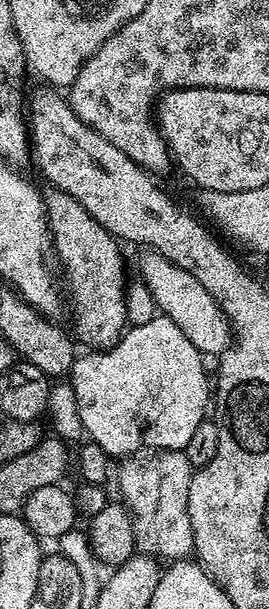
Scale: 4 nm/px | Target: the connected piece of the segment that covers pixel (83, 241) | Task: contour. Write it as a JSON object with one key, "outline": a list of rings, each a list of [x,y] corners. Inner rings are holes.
{"outline":[[[50,191],[45,194],[46,202],[46,219],[50,222],[50,240],[52,242],[52,253],[62,264],[60,268],[61,276],[64,278],[64,289],[68,294],[68,305],[74,308],[74,329],[72,333],[79,342],[82,341],[94,351],[101,351],[110,348],[117,343],[128,325],[126,316],[126,291],[128,280],[126,281],[126,265],[122,262],[122,253],[118,238],[113,237],[108,230],[100,227],[76,199],[67,193]]]}

